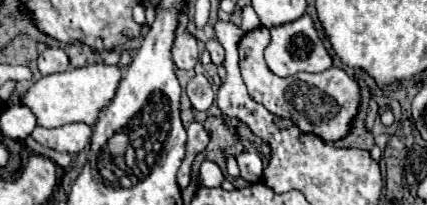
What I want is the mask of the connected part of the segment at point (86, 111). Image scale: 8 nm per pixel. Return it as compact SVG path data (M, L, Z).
M101 63L85 65L81 69L69 69L63 73L41 77L21 95L19 101L23 107L31 109L39 127L53 129L53 127L63 127L77 121L93 127L97 123L101 109L113 99L119 79L121 79L121 69L117 65L111 65L111 67Z

